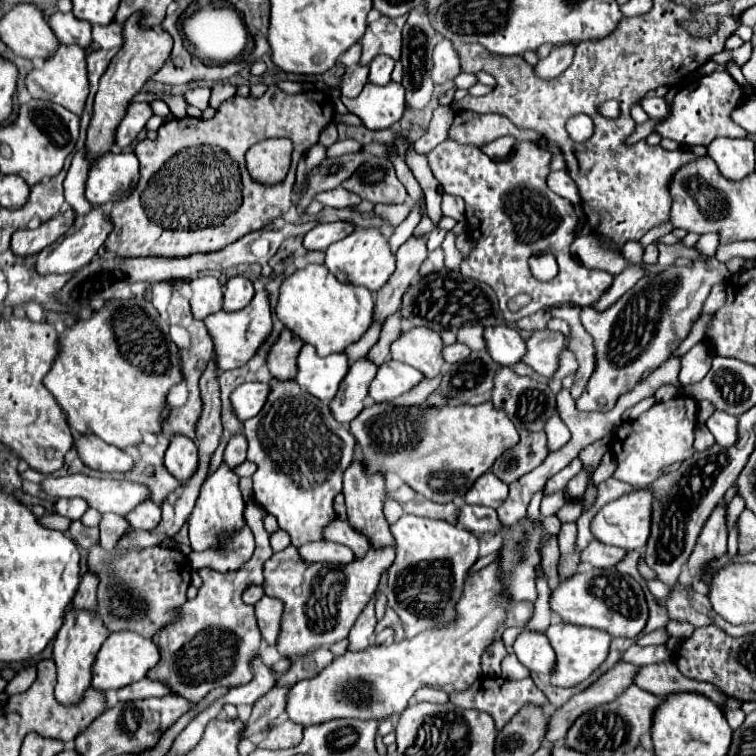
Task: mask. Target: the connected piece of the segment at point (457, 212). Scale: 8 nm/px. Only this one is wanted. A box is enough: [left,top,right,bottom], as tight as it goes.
[443,194,465,220]

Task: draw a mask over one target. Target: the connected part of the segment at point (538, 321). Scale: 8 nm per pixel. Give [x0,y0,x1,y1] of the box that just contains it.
[519,310,551,330]

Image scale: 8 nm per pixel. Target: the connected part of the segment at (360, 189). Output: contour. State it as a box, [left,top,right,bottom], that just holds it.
[343,156,407,204]

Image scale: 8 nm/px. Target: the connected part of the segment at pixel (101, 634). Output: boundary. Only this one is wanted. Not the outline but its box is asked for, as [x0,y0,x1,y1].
[53,610,109,706]

